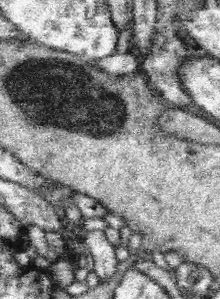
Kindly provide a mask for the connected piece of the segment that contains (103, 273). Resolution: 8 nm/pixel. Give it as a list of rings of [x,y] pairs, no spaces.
[[[99,229],[87,231],[83,241],[94,258],[94,272],[97,274],[100,283],[111,279],[121,265],[116,259],[114,246],[107,240],[104,231],[99,231]]]

